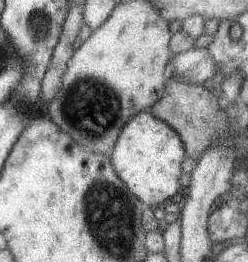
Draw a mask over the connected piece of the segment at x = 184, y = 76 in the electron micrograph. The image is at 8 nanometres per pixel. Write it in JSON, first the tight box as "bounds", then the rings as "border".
{"bounds":[167,48,215,85],"border":[[[190,48],[173,55],[167,71],[168,78],[174,78],[181,83],[201,85],[204,80],[213,78],[215,64],[205,48]]]}

